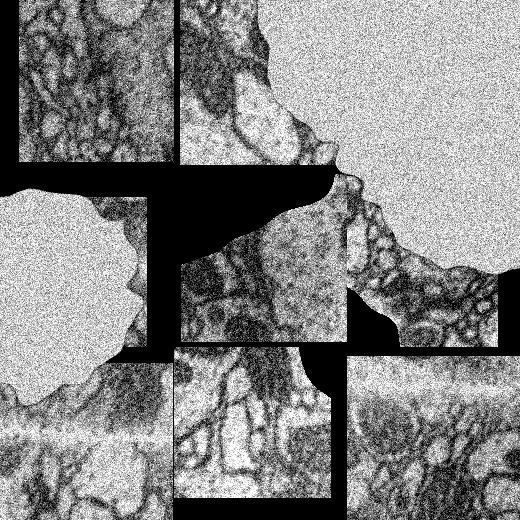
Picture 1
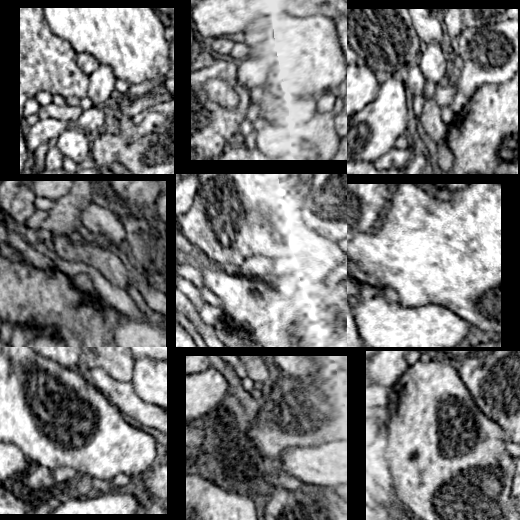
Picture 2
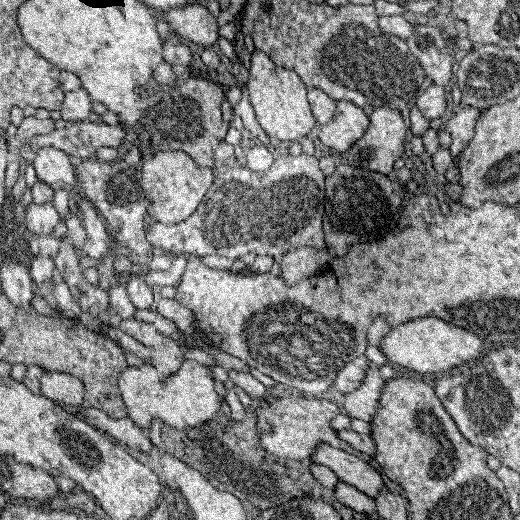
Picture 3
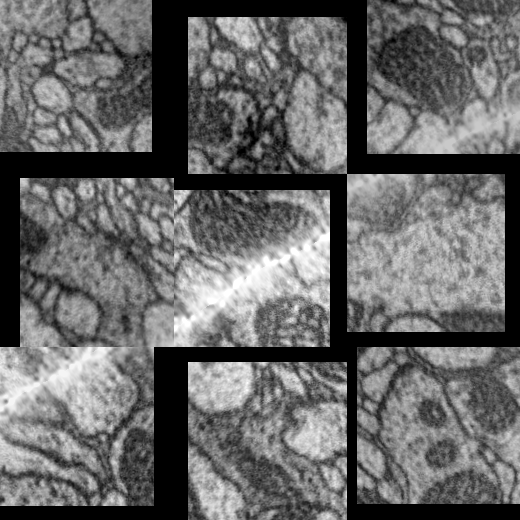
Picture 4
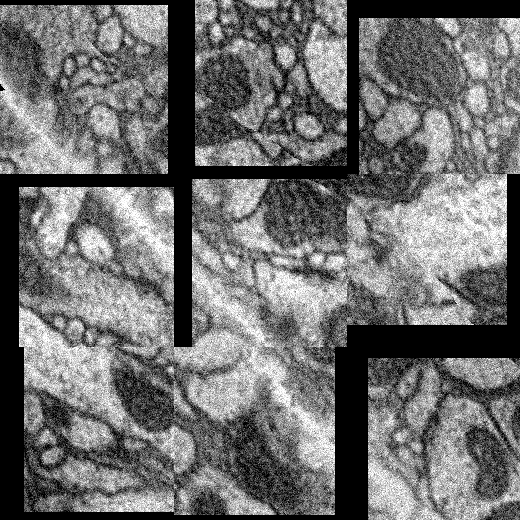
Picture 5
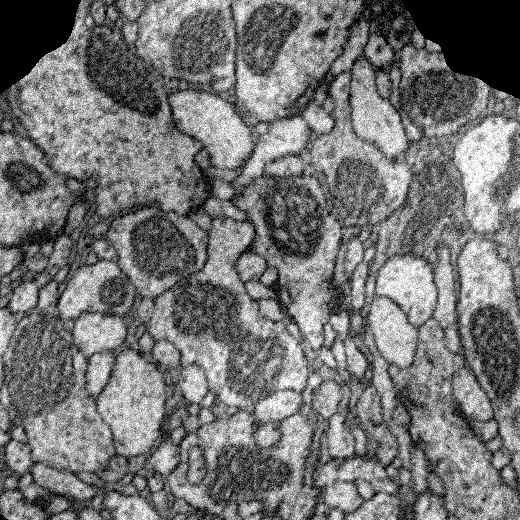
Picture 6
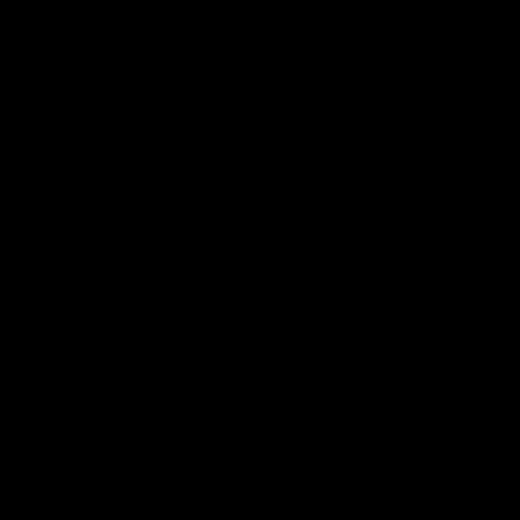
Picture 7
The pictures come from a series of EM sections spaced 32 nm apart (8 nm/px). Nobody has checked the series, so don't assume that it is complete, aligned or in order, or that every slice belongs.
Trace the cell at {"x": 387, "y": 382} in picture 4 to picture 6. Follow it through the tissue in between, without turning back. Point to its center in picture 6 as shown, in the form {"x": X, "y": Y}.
{"x": 289, "y": 134}

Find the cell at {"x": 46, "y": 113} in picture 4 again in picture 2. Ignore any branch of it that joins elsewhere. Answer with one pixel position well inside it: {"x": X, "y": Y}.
{"x": 54, "y": 158}

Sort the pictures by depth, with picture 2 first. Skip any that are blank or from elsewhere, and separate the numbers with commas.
2, 6, 5, 1, 3, 4

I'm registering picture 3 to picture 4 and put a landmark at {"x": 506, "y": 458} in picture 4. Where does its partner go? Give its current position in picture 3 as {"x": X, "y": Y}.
{"x": 508, "y": 462}

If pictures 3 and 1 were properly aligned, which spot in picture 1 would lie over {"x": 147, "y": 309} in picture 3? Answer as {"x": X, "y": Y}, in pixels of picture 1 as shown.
{"x": 55, "y": 52}

